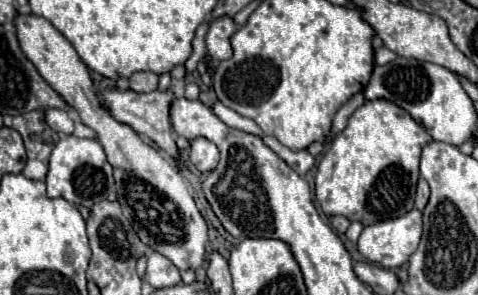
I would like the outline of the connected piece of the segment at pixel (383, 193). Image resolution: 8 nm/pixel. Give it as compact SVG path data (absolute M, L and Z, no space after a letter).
M385 98L367 100L351 114L347 128L333 138L329 150L323 154L317 166L315 198L321 210L327 216L341 214L349 220L359 220L363 226L407 214L415 206L413 202L415 202L415 188L419 180L421 150L431 140L433 138L429 138L429 132L421 124L417 124L407 110L401 110L401 106L397 106L395 102L389 102Z

